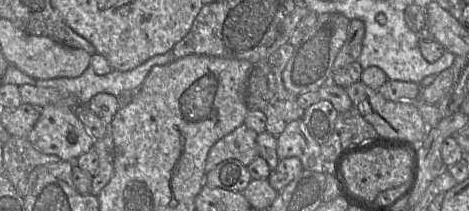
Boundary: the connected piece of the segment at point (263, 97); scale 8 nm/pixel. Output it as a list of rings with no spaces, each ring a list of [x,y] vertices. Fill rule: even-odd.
[[[286,43],[267,58],[253,64],[247,81],[246,104],[248,111],[253,110],[262,112],[266,116],[266,132],[274,137],[278,137],[290,122],[302,119],[305,112],[297,102],[298,96],[292,94],[285,88],[282,79],[283,70],[292,57],[294,50],[295,47],[292,44]]]

